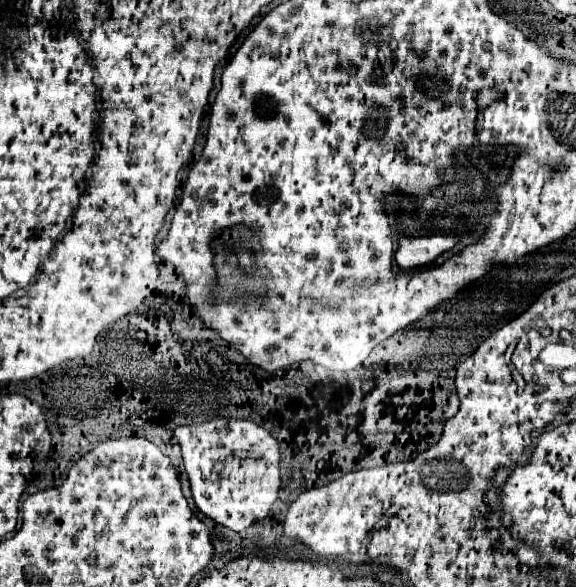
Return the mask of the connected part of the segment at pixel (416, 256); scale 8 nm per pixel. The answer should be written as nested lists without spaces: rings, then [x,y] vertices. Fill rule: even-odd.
[[[430,236],[430,238],[400,238],[396,262],[400,268],[416,268],[434,262],[442,252],[456,244],[452,236]]]

